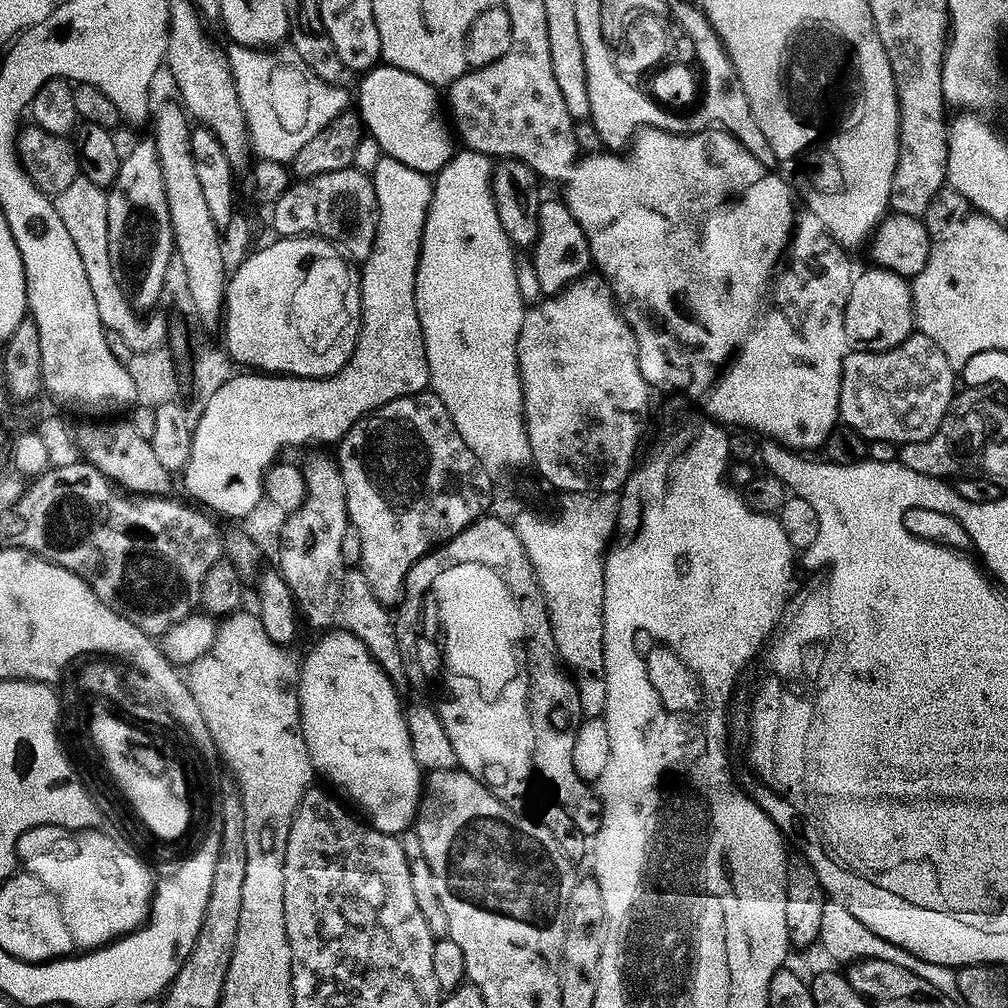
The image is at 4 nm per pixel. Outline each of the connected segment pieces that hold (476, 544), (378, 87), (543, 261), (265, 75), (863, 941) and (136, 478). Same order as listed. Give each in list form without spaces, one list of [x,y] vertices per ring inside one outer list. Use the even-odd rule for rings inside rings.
[[[492,519],[479,520],[458,538],[454,538],[449,544],[436,549],[425,560],[420,561],[416,569],[408,576],[406,592],[409,597],[425,595],[422,602],[422,624],[426,636],[430,640],[436,640],[436,644],[443,647],[448,643],[448,620],[444,620],[444,604],[440,604],[440,580],[444,580],[448,572],[456,572],[456,568],[464,568],[464,572],[468,572],[468,568],[488,568],[488,576],[496,576],[496,580],[500,580],[500,584],[508,588],[508,596],[512,596],[512,604],[516,604],[516,612],[520,612],[520,620],[524,620],[524,676],[528,676],[528,688],[532,692],[532,696],[524,696],[524,708],[532,707],[533,710],[533,717],[528,720],[528,724],[534,721],[538,745],[536,767],[539,775],[541,777],[544,775],[545,782],[556,791],[555,799],[570,814],[570,818],[574,818],[574,826],[578,826],[578,830],[582,830],[586,838],[594,838],[604,825],[604,807],[593,785],[580,776],[575,766],[576,736],[582,725],[580,691],[576,688],[575,679],[569,675],[565,665],[558,659],[552,623],[548,617],[548,603],[544,601],[544,592],[536,580],[536,572],[532,568],[526,550],[522,550],[522,542],[519,541],[518,534],[514,534],[511,523],[507,519]]]
[[[377,66],[373,68],[372,71],[363,73],[361,80],[364,81],[360,84],[360,109],[358,109],[358,115],[366,129],[367,135],[376,141],[376,145],[379,146],[381,153],[383,153],[387,159],[402,162],[402,166],[410,166],[410,170],[418,170],[426,177],[432,178],[440,173],[441,170],[452,161],[454,155],[454,147],[452,148],[452,140],[454,144],[454,132],[450,127],[449,121],[446,119],[445,113],[444,116],[440,113],[440,104],[442,108],[441,93],[433,88],[432,85],[427,84],[422,78],[418,78],[406,70],[398,70],[391,66]]]
[[[545,199],[540,205],[540,233],[532,256],[532,268],[536,271],[536,284],[545,297],[566,291],[574,282],[584,279],[593,271],[590,242],[578,226],[574,214],[570,214],[563,199]],[[533,255],[533,256],[532,256]]]
[[[232,44],[226,53],[248,123],[251,151],[261,161],[287,165],[339,116],[345,115],[348,96],[343,87],[327,84],[316,77],[291,46],[261,50]]]
[[[828,901],[825,909],[822,910],[822,934],[819,945],[834,961],[844,964],[843,966],[850,966],[860,960],[891,962],[894,966],[901,966],[902,969],[909,970],[910,973],[925,979],[930,986],[934,986],[943,996],[951,1000],[957,999],[959,995],[955,969],[926,962],[917,955],[910,954],[909,951],[902,950],[901,947],[878,938],[872,930],[868,930],[866,926],[862,925],[862,922],[859,922],[858,918],[850,913],[850,910],[832,901]]]
[[[131,422],[84,424],[75,439],[81,457],[125,493],[136,498],[164,498],[171,493],[173,477],[155,457],[152,441],[142,438]]]

